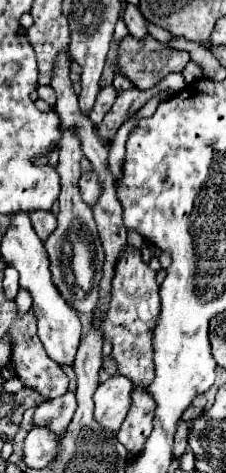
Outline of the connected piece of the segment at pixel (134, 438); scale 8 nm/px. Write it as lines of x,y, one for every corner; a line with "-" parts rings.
134,387
132,393
132,407
120,427
120,431
116,433
118,441
122,445
126,445
128,455
134,455
142,449
146,437
150,435
152,429
152,417
154,417
154,401
148,395
146,389
138,389

